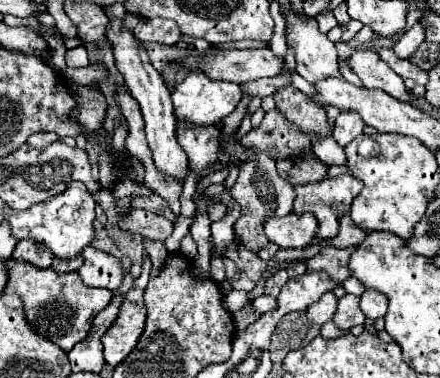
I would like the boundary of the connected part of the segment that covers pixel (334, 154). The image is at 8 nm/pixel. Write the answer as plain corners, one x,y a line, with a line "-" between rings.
330,136
330,138
322,138
320,142
314,144
314,154
328,166
334,164
346,164
346,154
344,148
340,148
340,144

